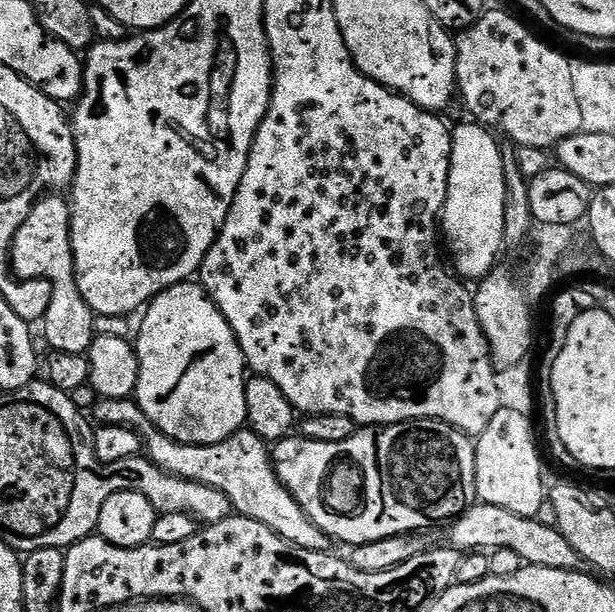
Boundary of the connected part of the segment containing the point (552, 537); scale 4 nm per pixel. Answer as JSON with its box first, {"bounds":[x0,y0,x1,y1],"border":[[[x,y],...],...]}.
{"bounds":[451,503,584,571],"border":[[[476,503],[453,522],[451,544],[460,551],[493,551],[508,548],[522,557],[527,566],[584,571],[581,555],[566,541],[558,528],[542,525],[534,517],[522,518],[489,503]]]}

